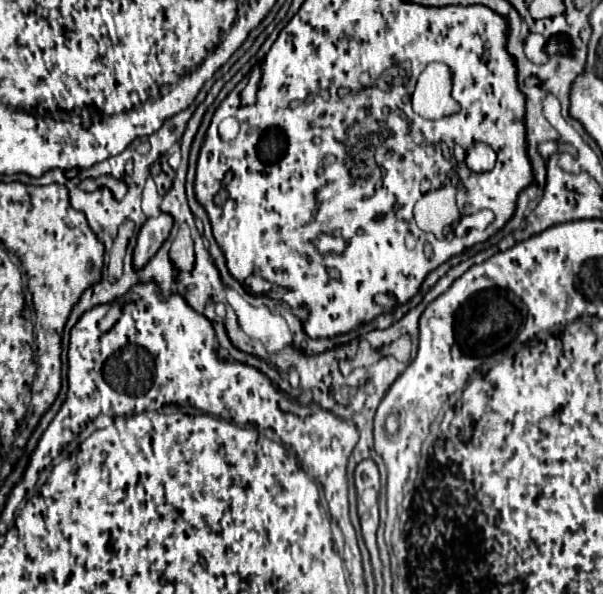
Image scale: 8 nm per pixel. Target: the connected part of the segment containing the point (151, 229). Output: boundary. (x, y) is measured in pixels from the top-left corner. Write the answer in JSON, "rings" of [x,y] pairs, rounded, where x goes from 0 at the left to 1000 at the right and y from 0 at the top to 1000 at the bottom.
{"rings":[[[267,357],[260,367],[244,367],[244,374],[234,380],[227,394],[227,414],[221,424],[224,451],[240,448],[260,428],[260,421],[284,391],[284,380],[287,380],[287,367],[277,357]]]}

